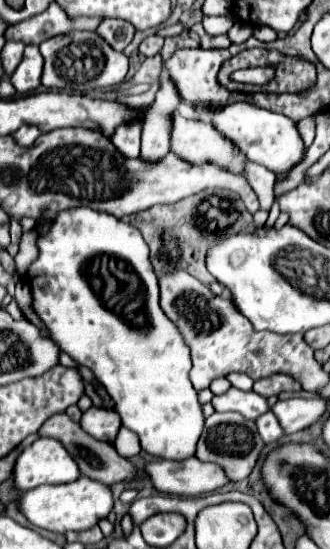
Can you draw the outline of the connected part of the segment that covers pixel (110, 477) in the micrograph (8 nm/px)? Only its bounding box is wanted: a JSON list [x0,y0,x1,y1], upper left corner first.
[38,413,138,485]

